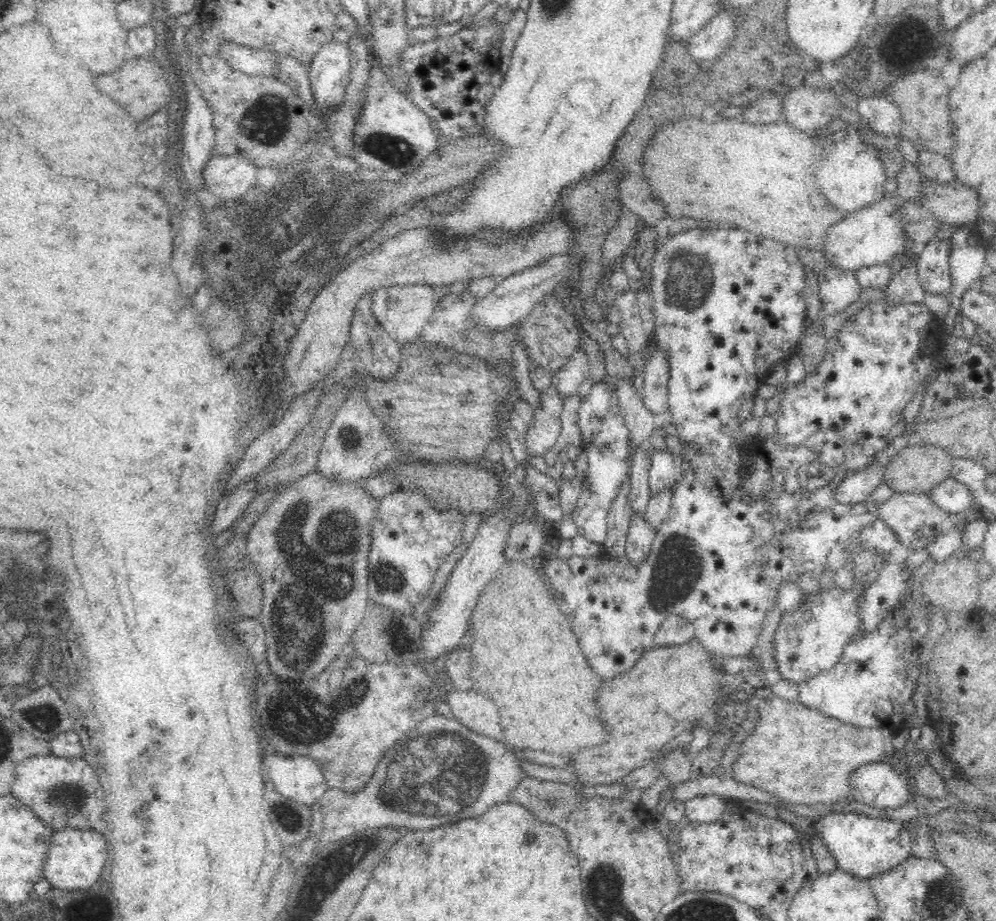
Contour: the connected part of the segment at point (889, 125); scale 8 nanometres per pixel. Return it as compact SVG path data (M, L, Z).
M879 91L876 95L861 97L858 100L857 110L862 124L867 130L876 132L881 137L897 139L901 135L902 117L898 107L887 99L884 92Z

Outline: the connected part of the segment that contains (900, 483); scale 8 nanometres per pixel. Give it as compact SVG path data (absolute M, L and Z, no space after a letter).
M914 442L908 443L887 464L883 474L883 484L890 486L894 493L930 494L936 488L936 485L940 485L951 476L950 469L953 459L945 450L937 446Z

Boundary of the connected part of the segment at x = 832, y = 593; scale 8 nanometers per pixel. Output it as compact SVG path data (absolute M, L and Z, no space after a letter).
M856 580L848 590L839 591L834 586L832 590L805 595L796 609L781 618L772 641L775 651L773 667L784 680L796 684L833 668L845 646L864 633L858 612L858 596L867 587L868 584L860 585Z

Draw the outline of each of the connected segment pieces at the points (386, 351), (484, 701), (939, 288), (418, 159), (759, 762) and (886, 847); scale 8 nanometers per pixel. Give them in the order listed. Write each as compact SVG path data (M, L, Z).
M366 293L356 305L351 322L351 342L356 348L359 356L360 369L365 374L372 376L372 379L391 379L400 368L403 362L401 348L402 345L396 342L384 329L380 326L379 320L374 316L371 309L371 295Z
M450 687L445 700L451 708L452 716L466 728L503 741L499 709L490 697L478 694L474 689L461 691Z
M937 238L917 250L918 279L924 292L948 295L953 284L949 263L950 251L950 241Z
M379 65L371 68L365 97L366 102L354 127L354 148L351 154L359 166L372 168L380 175L391 169L407 175L420 167L422 161L440 147L438 136L430 125L430 116L394 87Z
M775 695L756 706L760 720L744 740L730 776L738 783L769 792L785 804L836 803L850 792L849 778L858 767L884 760L888 735L883 729L856 728Z
M836 811L822 817L815 822L814 826L816 834L822 838L823 844L827 846L832 856L836 858L838 868L857 877L870 879L876 875L890 872L911 855L913 838L906 830L905 824L899 820L875 818L856 811Z

